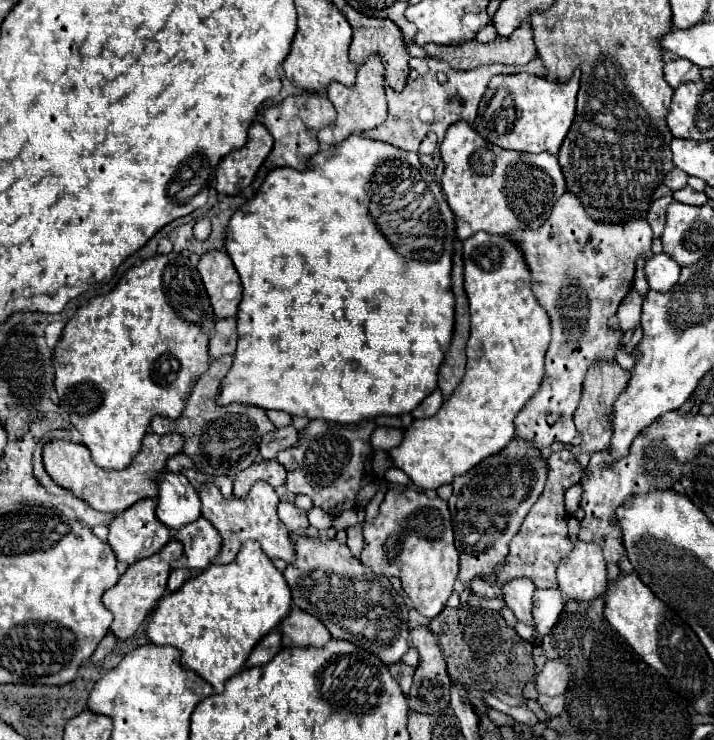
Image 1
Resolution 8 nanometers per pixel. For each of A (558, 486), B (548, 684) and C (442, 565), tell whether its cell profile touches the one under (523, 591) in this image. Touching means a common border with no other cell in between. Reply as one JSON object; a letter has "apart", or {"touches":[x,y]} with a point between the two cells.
{"A":{"touches":[517,578]},"B":"apart","C":"apart"}

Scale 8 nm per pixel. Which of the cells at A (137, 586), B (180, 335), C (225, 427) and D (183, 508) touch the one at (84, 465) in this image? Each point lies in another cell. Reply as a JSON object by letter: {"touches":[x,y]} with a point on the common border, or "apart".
{"A":"apart","B":{"touches":[112,469]},"C":{"touches":[170,433]},"D":{"touches":[158,483]}}

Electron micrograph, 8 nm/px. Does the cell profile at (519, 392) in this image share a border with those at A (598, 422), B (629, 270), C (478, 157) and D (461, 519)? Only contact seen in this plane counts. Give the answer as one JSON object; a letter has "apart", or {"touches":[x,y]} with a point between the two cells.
{"A":"apart","B":{"touches":[548,320]},"C":{"touches":[484,231]},"D":{"touches":[483,459]}}

